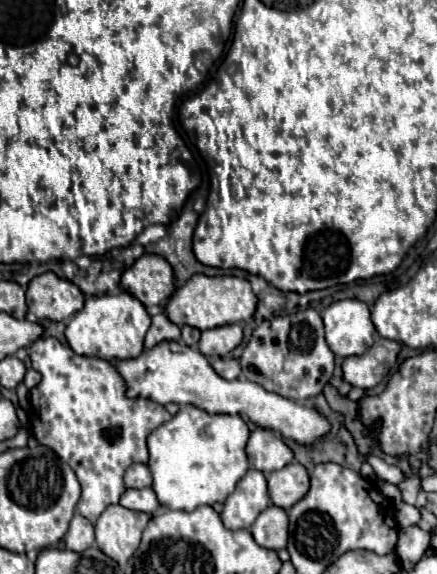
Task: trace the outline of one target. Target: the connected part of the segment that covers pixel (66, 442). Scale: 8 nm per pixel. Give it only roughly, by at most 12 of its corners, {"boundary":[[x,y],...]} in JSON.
{"boundary":[[55,338],[41,374],[31,430],[77,474],[97,522],[147,462],[165,406],[127,398],[111,362]]}

